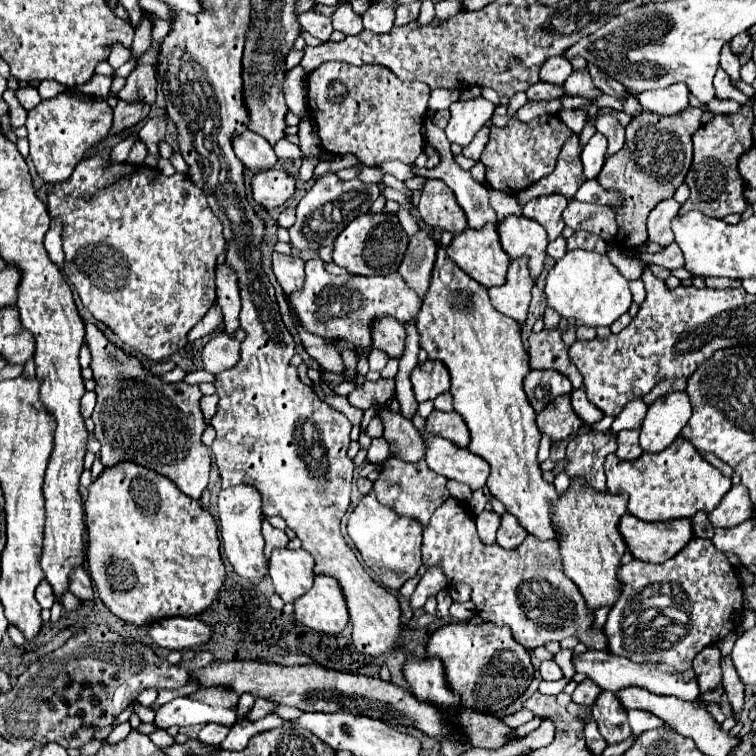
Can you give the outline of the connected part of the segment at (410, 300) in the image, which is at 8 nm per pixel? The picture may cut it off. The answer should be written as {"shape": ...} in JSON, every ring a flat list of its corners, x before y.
{"shape":[[318,256,306,262,306,280,298,292,292,292,290,306,300,318,302,326,308,332,314,332,322,338,348,342,352,352,358,356,356,372,366,376,369,371,368,352,372,350,372,324,384,316,396,318,400,324,414,322,422,306,422,300,414,290,410,290,400,274,388,276,332,276,324,270]]}

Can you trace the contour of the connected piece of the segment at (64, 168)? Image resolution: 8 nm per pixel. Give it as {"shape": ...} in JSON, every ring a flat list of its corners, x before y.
{"shape":[[58,94,56,98,42,100,28,112,26,128,30,142,30,158,38,176,46,182,68,180,76,164,84,158,90,144,108,134,112,126,112,110,106,102,84,102,76,96]]}

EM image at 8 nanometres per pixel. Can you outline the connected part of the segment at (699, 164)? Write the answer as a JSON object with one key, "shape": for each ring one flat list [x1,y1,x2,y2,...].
{"shape":[[752,102,742,104,742,108,734,114,718,114,712,122,704,124,694,132,694,160,686,174,686,184,690,188,690,198,682,204,680,212,700,210,712,218,724,218,728,214,742,214,748,206,744,198,744,180,738,172,738,158,746,154,754,146,752,136]]}

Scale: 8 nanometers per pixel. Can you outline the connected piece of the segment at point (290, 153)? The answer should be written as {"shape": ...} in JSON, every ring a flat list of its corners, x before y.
{"shape":[[287,138,280,139,275,144,273,149,278,158,291,158,291,159,303,158,303,153,301,152,298,145,290,143,287,140]]}

